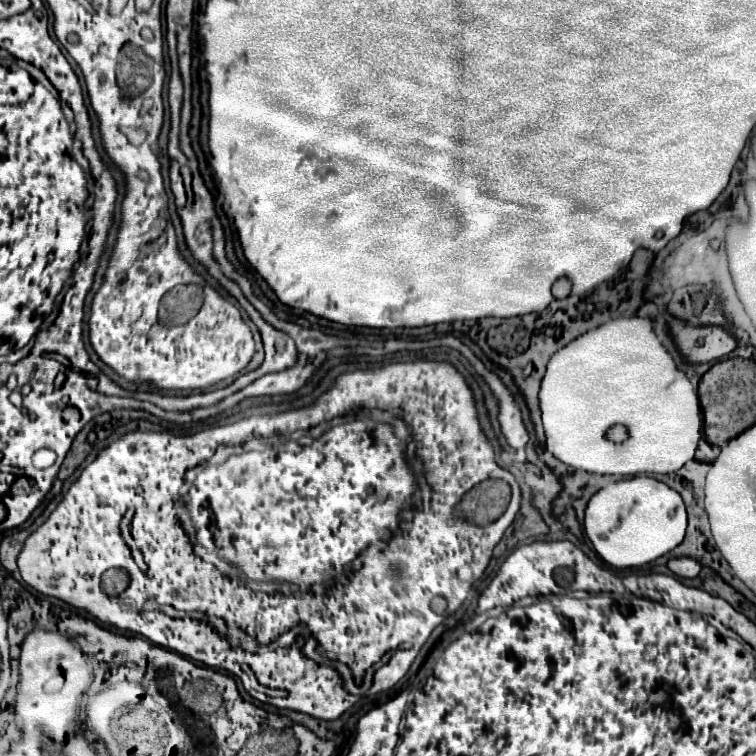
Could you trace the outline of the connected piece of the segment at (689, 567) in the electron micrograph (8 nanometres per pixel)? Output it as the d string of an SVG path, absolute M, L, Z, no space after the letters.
M680 556L680 558L672 558L668 560L668 568L676 574L676 576L684 576L684 578L694 578L700 572L700 564L694 558L688 556Z

